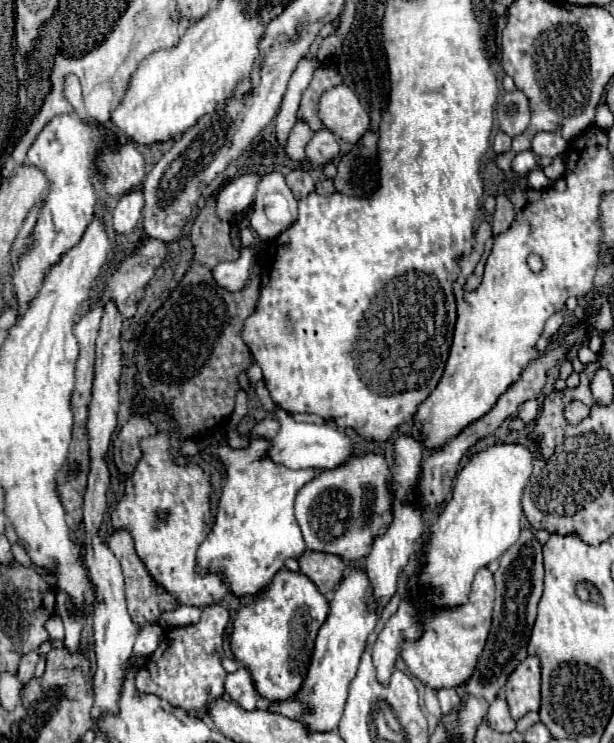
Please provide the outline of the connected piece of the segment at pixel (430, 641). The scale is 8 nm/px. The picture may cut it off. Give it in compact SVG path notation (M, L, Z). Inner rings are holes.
M488 568L476 572L470 602L454 610L428 612L424 616L424 634L416 642L402 644L402 658L424 686L432 690L440 688L458 688L472 678L476 664L482 656L490 626L492 626L492 606L494 606L494 578Z

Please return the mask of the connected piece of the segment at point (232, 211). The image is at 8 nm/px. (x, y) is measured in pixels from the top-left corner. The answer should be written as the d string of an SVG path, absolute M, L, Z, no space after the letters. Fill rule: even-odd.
M244 174L240 178L230 180L220 192L216 202L216 216L224 222L230 222L232 216L244 212L252 202L258 186L258 174Z

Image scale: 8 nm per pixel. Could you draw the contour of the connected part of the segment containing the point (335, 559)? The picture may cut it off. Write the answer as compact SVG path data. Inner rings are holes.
M306 550L300 558L300 572L306 574L322 594L330 594L344 578L344 562L340 556Z

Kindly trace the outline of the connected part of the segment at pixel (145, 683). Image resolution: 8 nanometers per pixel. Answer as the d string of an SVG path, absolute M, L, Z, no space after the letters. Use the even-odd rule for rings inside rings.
M220 604L206 606L198 624L190 628L172 628L158 650L148 658L136 674L136 690L164 698L172 708L182 708L192 718L208 716L208 704L224 698L224 682L228 672L222 668L224 630L228 626L228 610Z

